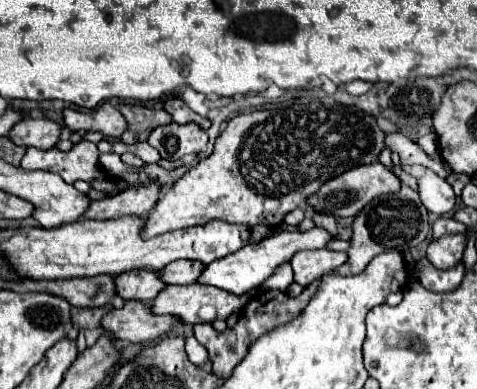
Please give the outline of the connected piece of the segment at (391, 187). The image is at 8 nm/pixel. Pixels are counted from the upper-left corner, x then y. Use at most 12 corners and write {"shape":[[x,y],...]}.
{"shape":[[367,164],[327,180],[307,206],[357,216],[373,198],[395,194],[399,178]]}

